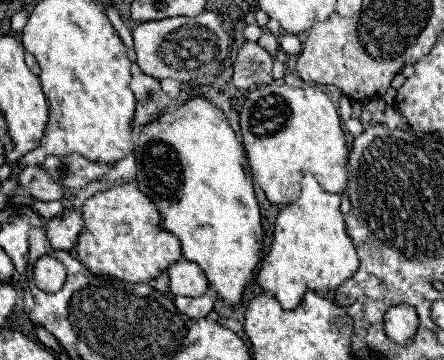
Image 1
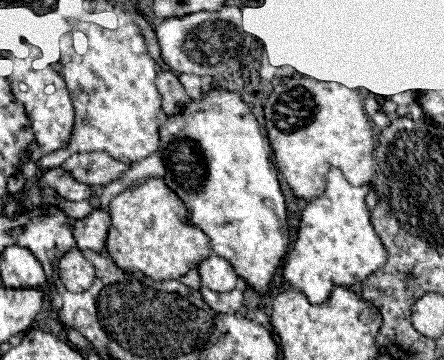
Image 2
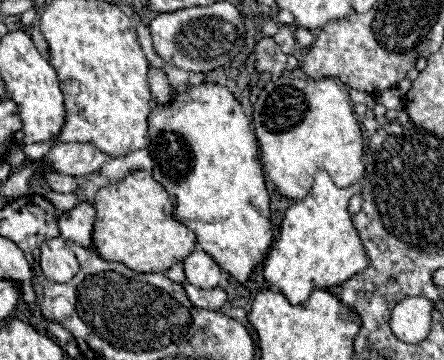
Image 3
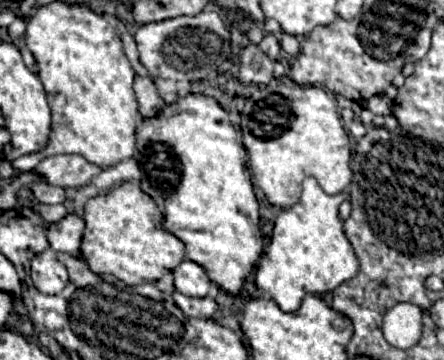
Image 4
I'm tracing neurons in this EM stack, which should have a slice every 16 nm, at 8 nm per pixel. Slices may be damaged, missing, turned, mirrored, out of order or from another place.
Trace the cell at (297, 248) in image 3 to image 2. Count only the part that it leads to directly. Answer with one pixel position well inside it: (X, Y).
(337, 246)

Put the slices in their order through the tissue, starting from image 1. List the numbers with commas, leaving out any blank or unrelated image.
1, 2, 4, 3

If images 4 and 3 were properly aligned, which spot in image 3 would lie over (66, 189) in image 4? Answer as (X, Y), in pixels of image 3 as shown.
(77, 177)

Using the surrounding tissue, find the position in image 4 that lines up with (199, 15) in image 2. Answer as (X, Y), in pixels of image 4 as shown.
(177, 20)

